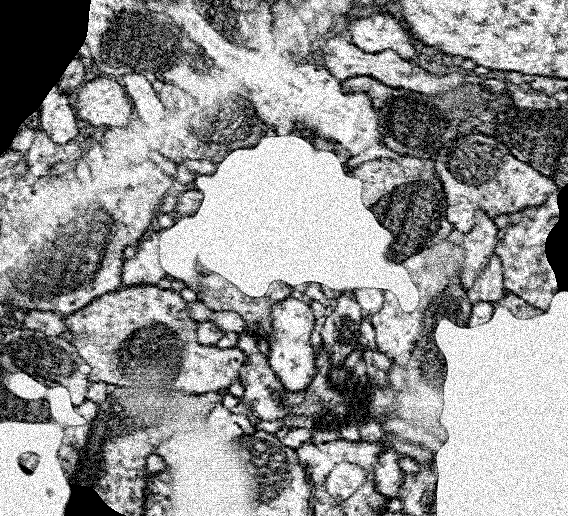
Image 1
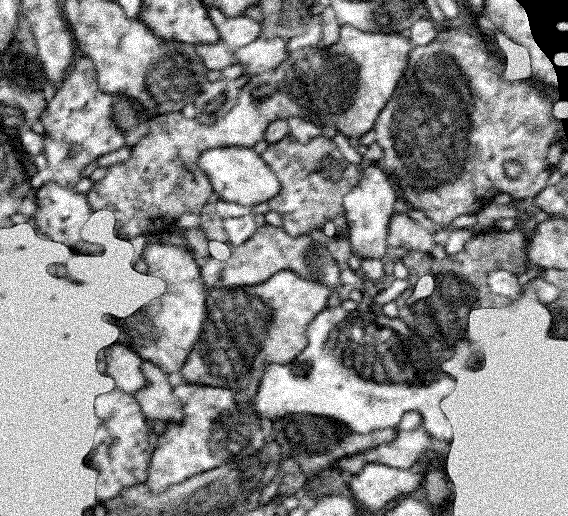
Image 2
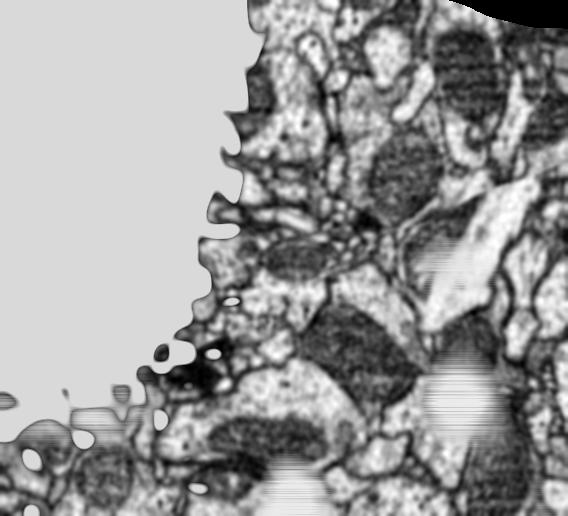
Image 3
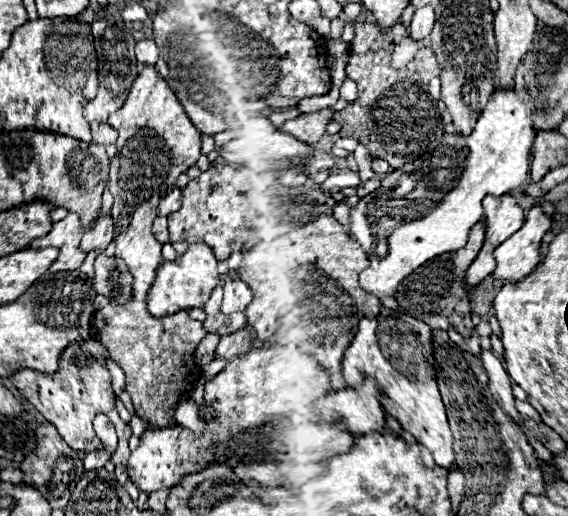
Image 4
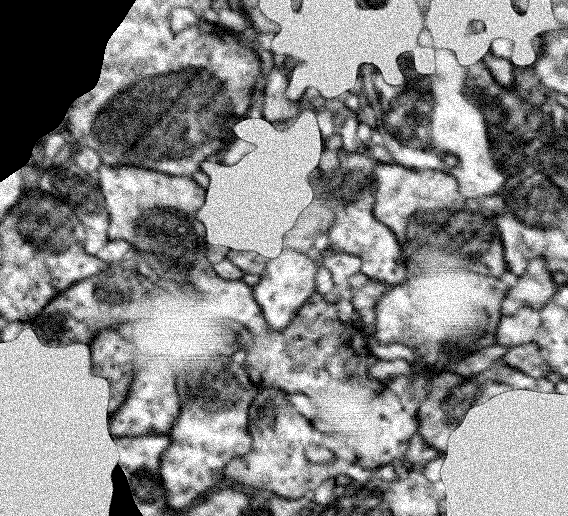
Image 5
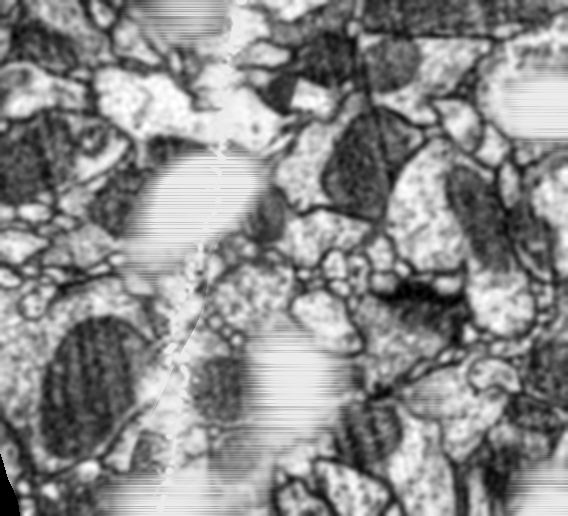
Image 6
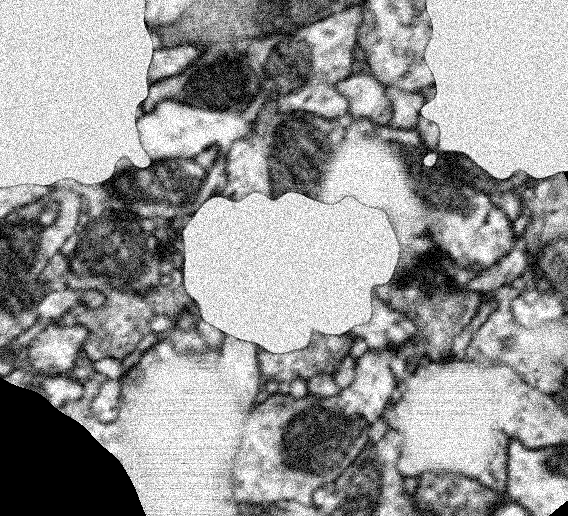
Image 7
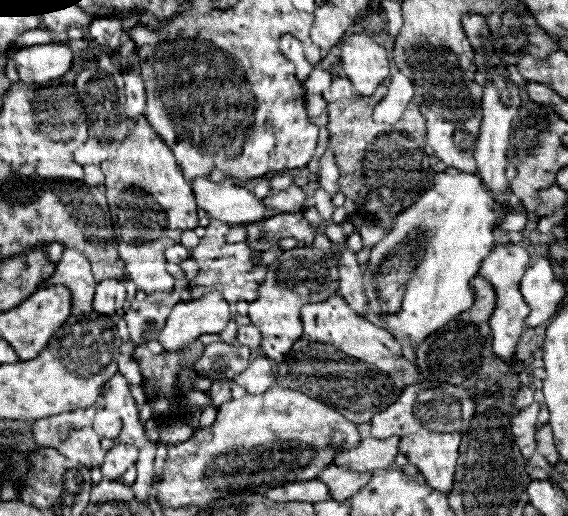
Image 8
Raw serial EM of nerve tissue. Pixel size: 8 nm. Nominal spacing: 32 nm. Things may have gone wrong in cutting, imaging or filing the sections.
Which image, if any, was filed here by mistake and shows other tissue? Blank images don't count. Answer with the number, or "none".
none

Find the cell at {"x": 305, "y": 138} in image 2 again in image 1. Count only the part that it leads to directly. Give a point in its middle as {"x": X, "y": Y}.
{"x": 209, "y": 332}

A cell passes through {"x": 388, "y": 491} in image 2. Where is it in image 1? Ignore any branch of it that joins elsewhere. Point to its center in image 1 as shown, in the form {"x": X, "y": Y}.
{"x": 376, "y": 34}

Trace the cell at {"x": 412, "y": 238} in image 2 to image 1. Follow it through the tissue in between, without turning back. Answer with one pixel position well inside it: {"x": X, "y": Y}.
{"x": 190, "y": 201}

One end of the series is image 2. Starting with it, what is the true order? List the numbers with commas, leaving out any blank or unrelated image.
2, 5, 4, 6, 7, 3, 8, 1

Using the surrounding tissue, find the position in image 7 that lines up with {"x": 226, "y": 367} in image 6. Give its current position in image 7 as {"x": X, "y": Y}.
{"x": 302, "y": 421}

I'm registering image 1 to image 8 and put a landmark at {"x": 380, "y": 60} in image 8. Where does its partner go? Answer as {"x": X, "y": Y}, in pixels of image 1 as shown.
{"x": 104, "y": 85}

